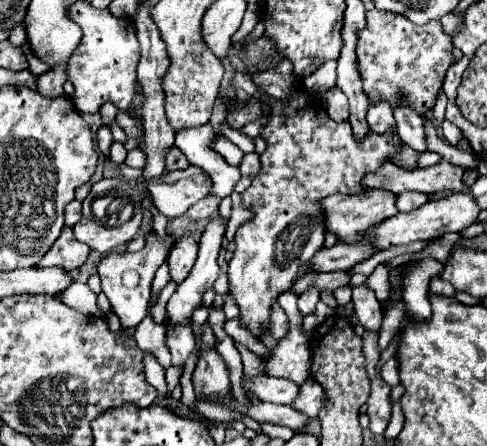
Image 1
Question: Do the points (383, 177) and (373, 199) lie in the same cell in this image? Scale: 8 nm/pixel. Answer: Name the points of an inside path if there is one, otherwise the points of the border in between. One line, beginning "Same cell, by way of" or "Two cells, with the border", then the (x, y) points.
Two cells, with the border (363, 191), (382, 189), (387, 190), (388, 192), (391, 192), (392, 194), (396, 195)

